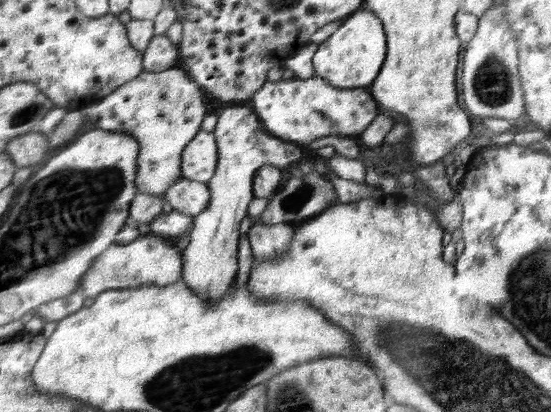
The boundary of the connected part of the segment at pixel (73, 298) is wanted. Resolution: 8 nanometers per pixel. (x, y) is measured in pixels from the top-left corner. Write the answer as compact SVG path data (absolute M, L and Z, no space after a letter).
M140 235L129 244L114 243L92 264L92 267L80 280L80 285L75 292L68 296L60 297L57 301L49 301L41 305L36 313L49 321L61 321L71 313L79 312L85 299L93 299L99 293L112 289L141 287L142 285L171 285L182 279L183 252L176 246L176 240L159 235Z

